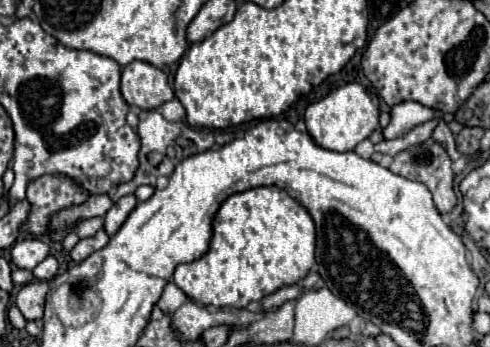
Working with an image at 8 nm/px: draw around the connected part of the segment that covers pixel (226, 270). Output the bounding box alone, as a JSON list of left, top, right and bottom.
[174,187,316,307]

